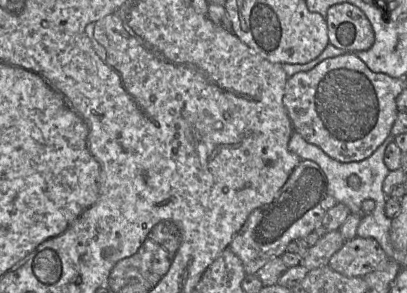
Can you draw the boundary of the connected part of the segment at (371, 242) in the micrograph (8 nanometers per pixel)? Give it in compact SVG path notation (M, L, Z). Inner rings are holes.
M354 237L333 254L330 267L347 277L365 277L388 260L388 255L374 238Z

